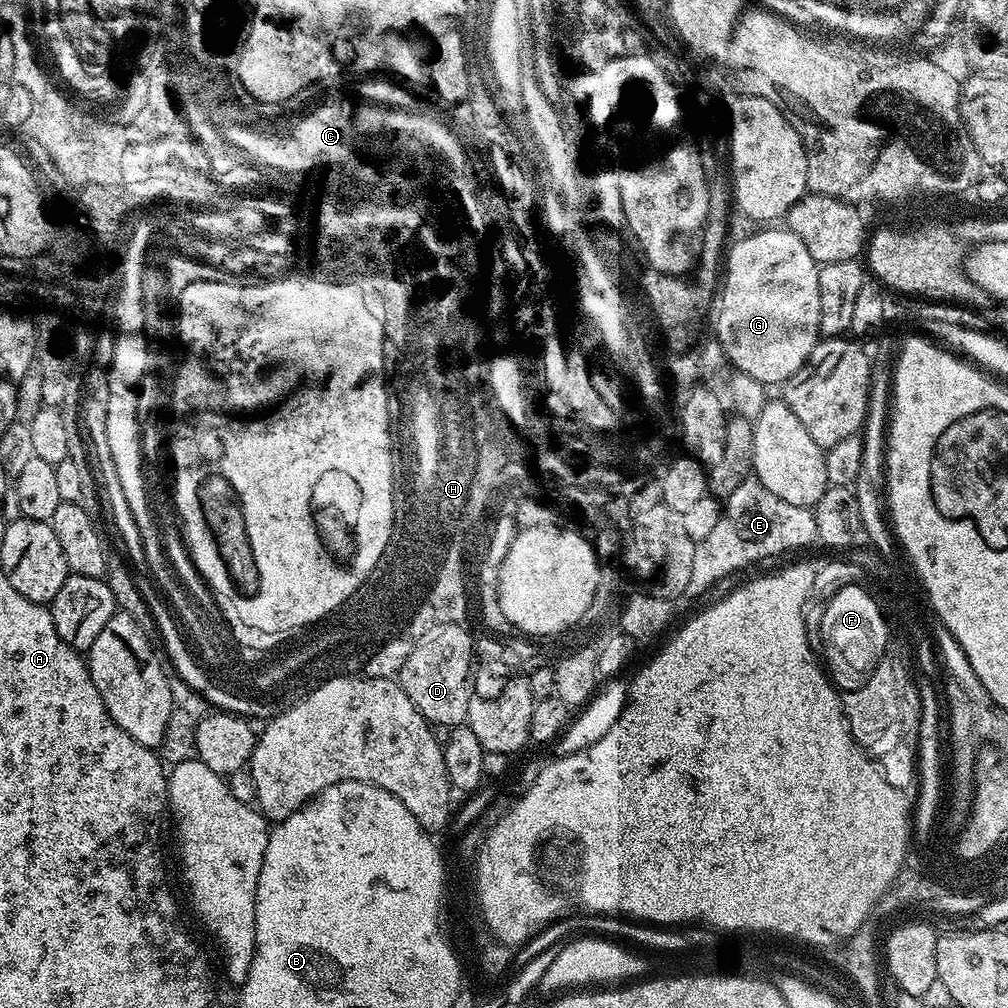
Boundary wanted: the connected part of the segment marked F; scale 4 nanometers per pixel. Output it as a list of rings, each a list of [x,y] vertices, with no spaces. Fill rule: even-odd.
[[[851,582],[834,593],[832,600],[825,605],[819,635],[819,647],[824,647],[822,660],[832,682],[841,690],[860,689],[870,674],[877,668],[889,646],[889,625],[882,613],[881,605],[864,588]]]

